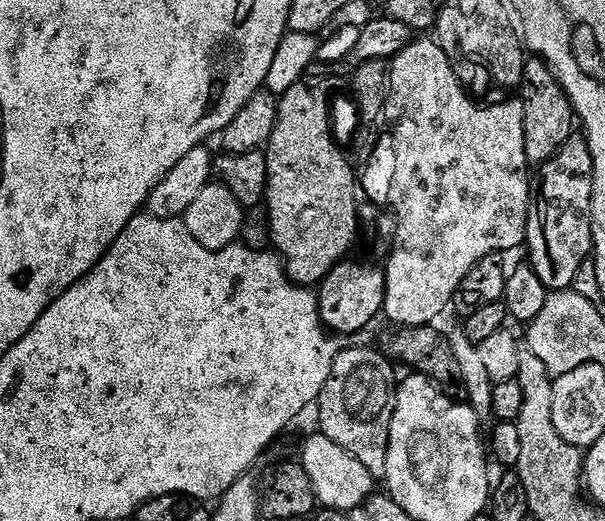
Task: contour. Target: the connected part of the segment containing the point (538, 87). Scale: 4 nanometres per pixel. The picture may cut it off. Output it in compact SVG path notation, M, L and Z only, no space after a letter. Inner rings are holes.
M528 58L524 62L524 77L520 80L519 99L524 101L522 134L526 138L526 156L534 166L545 164L566 146L568 139L577 131L576 111L572 109L566 90L555 77L545 60Z

